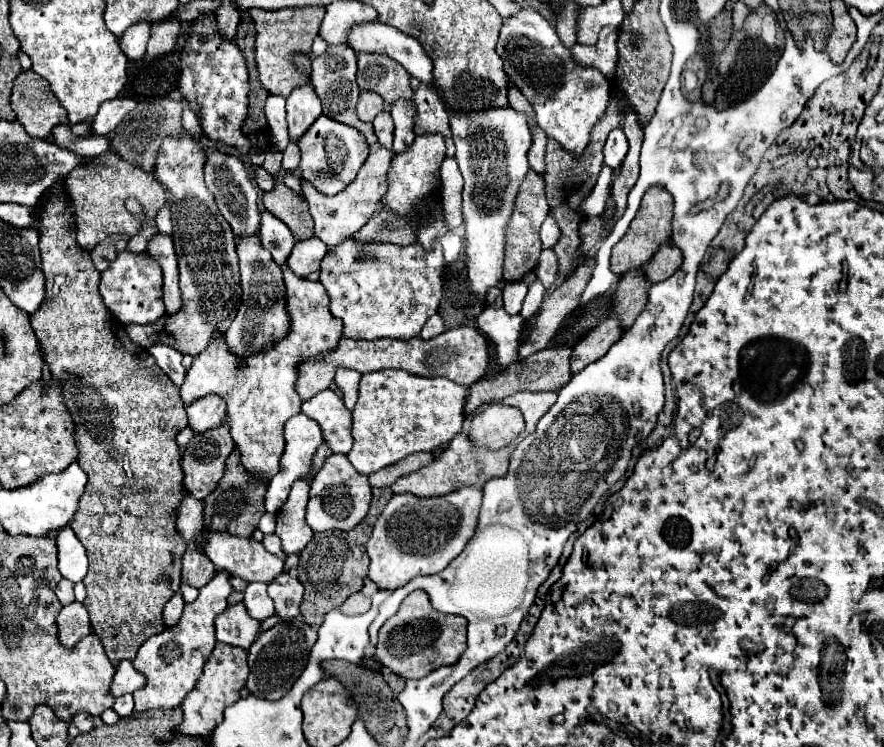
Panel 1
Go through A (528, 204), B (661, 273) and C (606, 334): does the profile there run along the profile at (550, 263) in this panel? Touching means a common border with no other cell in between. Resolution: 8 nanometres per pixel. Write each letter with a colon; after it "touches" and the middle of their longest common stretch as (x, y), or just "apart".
A: touches (538, 259)
B: apart
C: apart

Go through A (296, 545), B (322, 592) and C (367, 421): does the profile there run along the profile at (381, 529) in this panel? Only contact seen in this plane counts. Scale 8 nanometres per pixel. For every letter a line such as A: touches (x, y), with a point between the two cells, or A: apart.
A: apart
B: touches (370, 535)
C: apart

